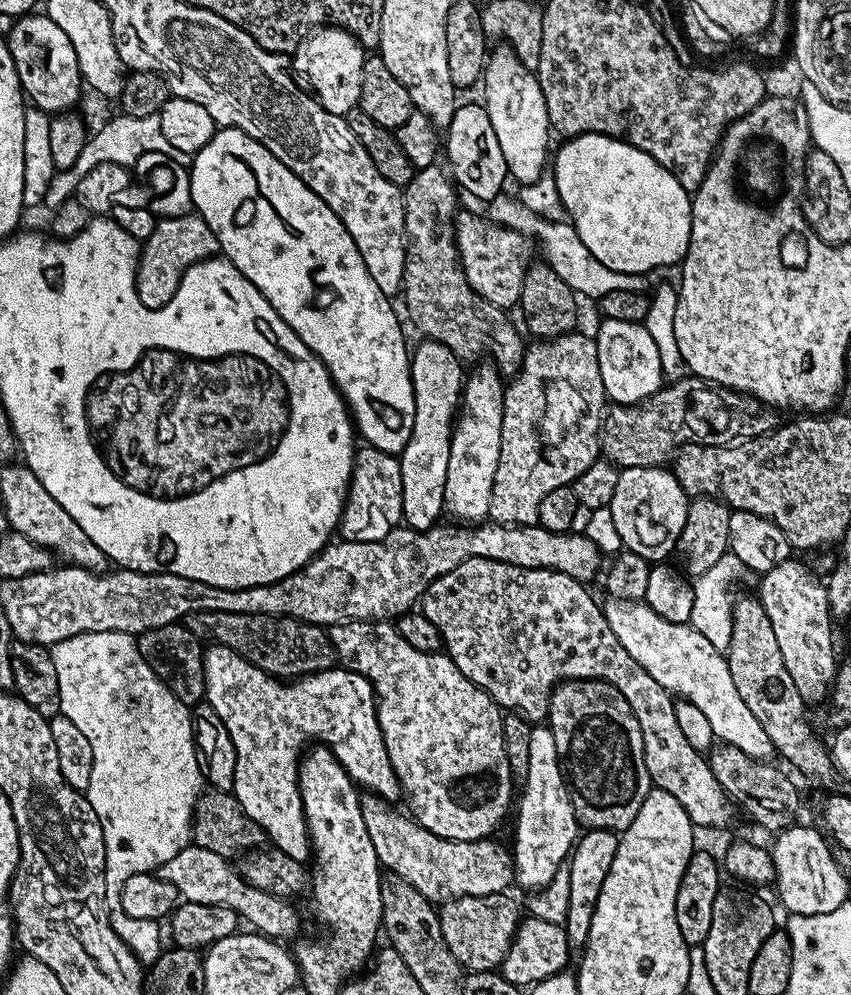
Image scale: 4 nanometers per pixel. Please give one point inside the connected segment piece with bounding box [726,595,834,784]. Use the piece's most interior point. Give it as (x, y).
(760, 676)

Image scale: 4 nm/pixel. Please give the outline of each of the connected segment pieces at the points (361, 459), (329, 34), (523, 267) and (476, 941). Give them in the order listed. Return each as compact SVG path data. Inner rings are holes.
M372 444L357 447L352 460L352 477L348 483L348 496L340 513L338 536L350 542L374 542L386 538L395 528L401 527L402 473L400 461L393 453L378 450Z
M321 26L315 29L311 34L305 36L300 45L296 47L294 59L296 59L297 68L295 68L295 71L301 77L304 75L308 79L309 85L307 84L307 87L310 89L311 95L316 97L317 102L327 112L335 116L347 117L348 113L359 109L360 99L362 98L362 70L366 59L366 49L345 28Z
M460 210L457 211L454 221L456 249L466 280L478 295L486 298L486 302L505 310L515 309L520 302L520 291L528 266L534 260L533 241L514 229L502 228L489 222L483 215L480 216L471 216L470 213Z
M502 892L489 896L467 896L447 900L439 909L444 940L450 954L458 958L461 968L468 972L490 972L503 965L522 919L521 905L519 908L510 897Z

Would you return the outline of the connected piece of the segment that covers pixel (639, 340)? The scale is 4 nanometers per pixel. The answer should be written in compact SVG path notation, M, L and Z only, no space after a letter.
M607 318L599 321L600 329L594 332L598 346L598 370L602 370L605 397L613 405L641 404L666 383L662 358L658 358L658 342L650 338L650 330L643 323L618 322Z

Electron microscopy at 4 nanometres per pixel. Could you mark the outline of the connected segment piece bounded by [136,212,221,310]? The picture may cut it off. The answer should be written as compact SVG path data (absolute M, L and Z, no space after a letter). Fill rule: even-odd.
M195 212L179 217L157 219L154 232L143 241L140 260L136 266L136 293L142 306L156 310L173 300L185 271L198 261L219 255L220 243L217 235L205 220Z

